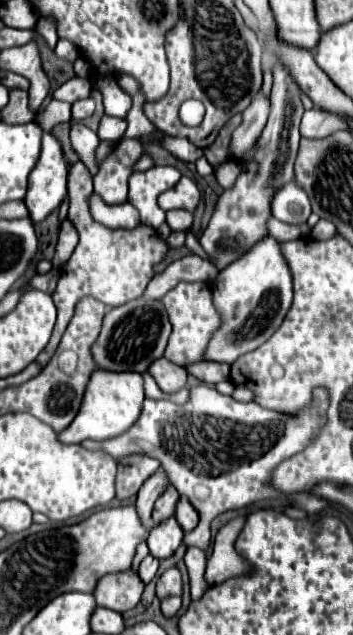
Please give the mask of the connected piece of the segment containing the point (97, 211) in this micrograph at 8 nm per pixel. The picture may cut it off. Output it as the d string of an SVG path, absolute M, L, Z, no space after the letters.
M93 192L89 198L89 206L93 219L97 219L97 223L103 223L105 227L131 229L139 223L139 211L135 211L135 207L131 207L131 203L127 201L119 205L107 205Z

